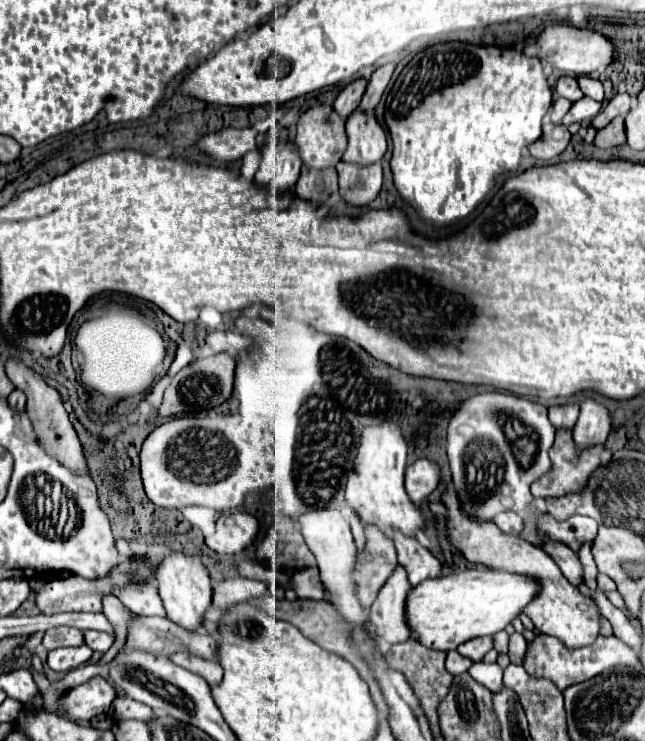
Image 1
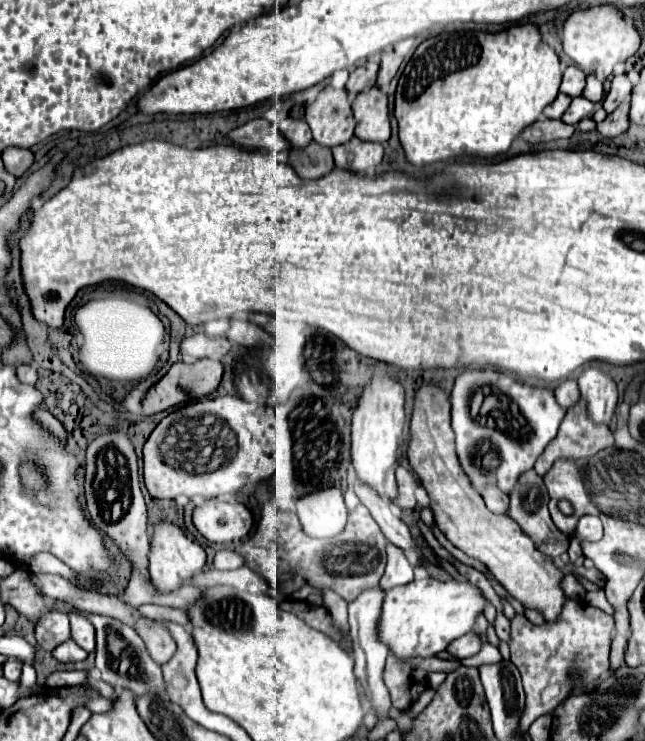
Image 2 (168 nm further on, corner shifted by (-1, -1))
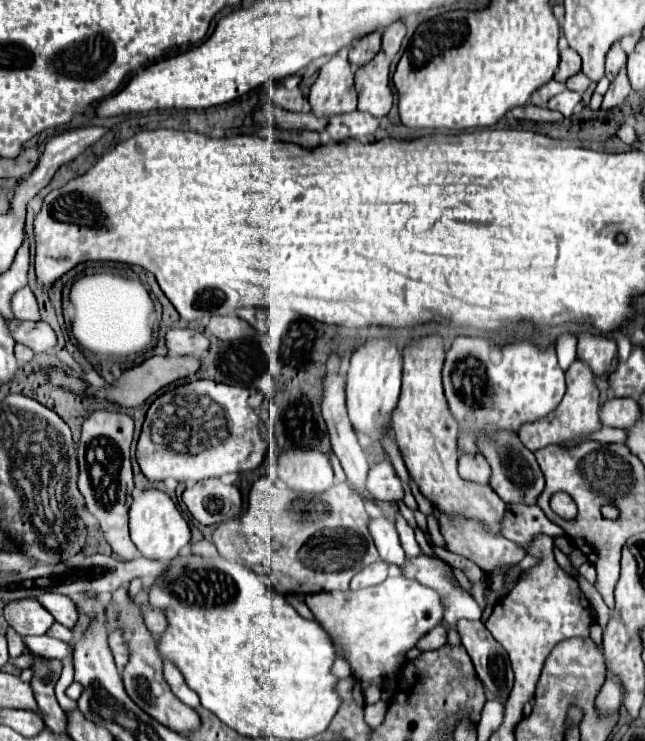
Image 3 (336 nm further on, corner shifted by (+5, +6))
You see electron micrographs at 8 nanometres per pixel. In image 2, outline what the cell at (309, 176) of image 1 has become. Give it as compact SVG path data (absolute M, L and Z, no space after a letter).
M309 144L307 148L299 152L291 152L289 156L289 166L297 172L299 178L303 180L319 180L327 176L335 164L329 148L319 148L319 144Z

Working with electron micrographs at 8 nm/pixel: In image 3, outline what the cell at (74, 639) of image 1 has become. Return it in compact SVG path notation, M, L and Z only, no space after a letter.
M19 599L5 605L7 623L21 635L45 635L55 623L53 615L35 599Z

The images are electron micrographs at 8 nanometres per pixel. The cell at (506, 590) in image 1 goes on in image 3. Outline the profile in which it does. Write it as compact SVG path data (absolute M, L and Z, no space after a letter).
M405 575L387 577L385 583L379 583L375 587L365 587L359 591L333 591L333 593L313 593L305 597L307 607L313 611L315 621L329 633L337 655L345 657L345 661L351 665L353 677L359 681L373 681L377 677L391 677L399 673L401 665L407 661L405 651L413 649L415 643L433 627L437 627L443 621L443 605L435 589L421 585L417 579L409 579Z

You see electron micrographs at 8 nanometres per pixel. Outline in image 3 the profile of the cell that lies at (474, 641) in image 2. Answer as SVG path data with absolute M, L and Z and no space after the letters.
M437 625L429 633L425 633L425 637L421 637L421 641L417 641L415 647L421 651L429 651L429 649L439 649L445 643L447 643L447 633L441 625Z

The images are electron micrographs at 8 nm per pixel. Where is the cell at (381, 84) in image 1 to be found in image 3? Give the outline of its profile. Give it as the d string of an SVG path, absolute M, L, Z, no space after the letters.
M397 19L389 27L385 27L385 31L383 31L383 51L387 53L389 59L393 59L397 55L401 41L405 37L405 31L407 31L407 27L401 19Z

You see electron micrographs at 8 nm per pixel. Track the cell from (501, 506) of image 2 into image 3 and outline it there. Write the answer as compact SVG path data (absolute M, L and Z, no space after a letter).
M459 453L459 475L469 481L477 483L489 483L489 463L481 453Z

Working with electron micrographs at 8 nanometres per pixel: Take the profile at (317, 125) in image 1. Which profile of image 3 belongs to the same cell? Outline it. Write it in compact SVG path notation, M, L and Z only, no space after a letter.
M337 53L321 67L317 81L311 85L309 103L317 117L331 117L333 113L347 113L357 109L353 69L345 57Z

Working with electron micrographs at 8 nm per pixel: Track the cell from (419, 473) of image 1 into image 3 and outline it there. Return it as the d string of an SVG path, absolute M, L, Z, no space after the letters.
M379 461L369 469L367 489L377 501L399 501L403 499L403 487L395 469L389 461Z

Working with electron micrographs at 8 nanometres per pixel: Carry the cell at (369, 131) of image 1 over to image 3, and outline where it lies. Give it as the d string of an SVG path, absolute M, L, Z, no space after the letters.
M379 51L369 63L361 65L355 73L361 111L385 117L393 105L393 91L389 87L389 59Z

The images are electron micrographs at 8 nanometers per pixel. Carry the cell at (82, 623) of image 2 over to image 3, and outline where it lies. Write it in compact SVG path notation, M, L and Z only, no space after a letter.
M43 593L37 597L37 601L55 617L57 623L73 629L73 625L77 623L77 617L79 617L79 611L77 611L77 605L61 595L61 593Z

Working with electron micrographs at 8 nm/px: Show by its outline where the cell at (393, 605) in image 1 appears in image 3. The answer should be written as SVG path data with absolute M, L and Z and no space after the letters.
M385 515L373 517L369 521L369 533L371 533L383 561L387 561L389 565L395 565L395 567L405 567L407 559L405 559L403 547L399 543L399 535L397 535L393 519L389 519Z

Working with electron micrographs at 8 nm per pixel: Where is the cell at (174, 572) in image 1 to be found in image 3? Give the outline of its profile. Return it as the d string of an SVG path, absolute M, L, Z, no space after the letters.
M141 489L133 493L133 505L129 507L129 529L135 547L149 559L171 561L191 541L191 531L181 511L171 497L159 489Z

